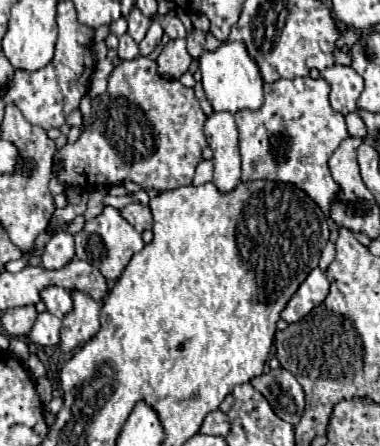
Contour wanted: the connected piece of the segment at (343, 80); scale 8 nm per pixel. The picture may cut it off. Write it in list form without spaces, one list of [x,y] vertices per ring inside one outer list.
[[[326,67],[320,71],[320,77],[326,79],[332,87],[330,105],[334,111],[342,115],[356,111],[356,99],[364,89],[364,79],[352,67]]]

